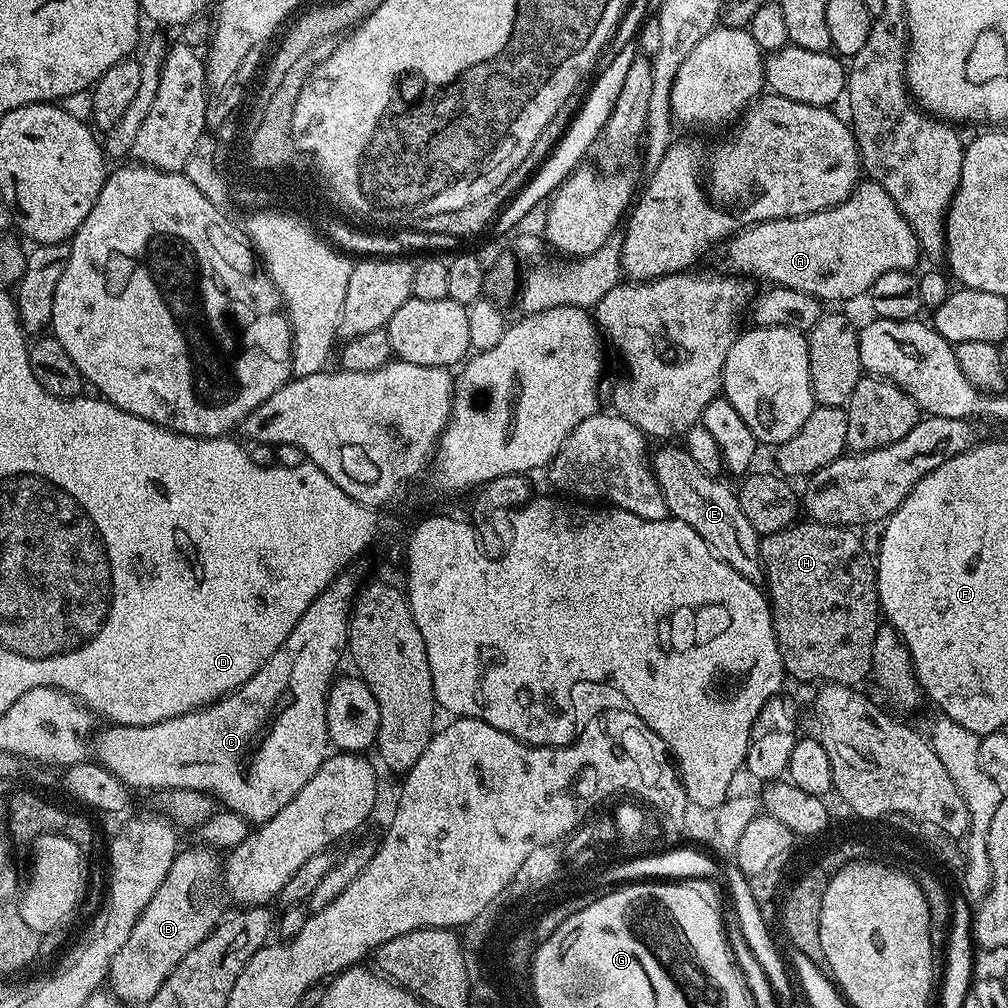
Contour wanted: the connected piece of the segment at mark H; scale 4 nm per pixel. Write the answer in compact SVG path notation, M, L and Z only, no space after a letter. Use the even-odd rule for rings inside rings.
M796 522L791 527L778 530L776 533L766 533L760 537L761 566L763 568L763 579L768 582L766 595L770 601L772 610L772 625L776 631L778 650L782 654L784 671L789 677L796 680L820 680L824 684L846 684L849 686L860 686L872 674L872 659L874 658L874 638L882 627L882 613L880 610L880 599L878 598L878 586L876 585L876 565L873 553L868 552L866 545L860 541L859 531L848 526L838 524L818 524L815 522Z

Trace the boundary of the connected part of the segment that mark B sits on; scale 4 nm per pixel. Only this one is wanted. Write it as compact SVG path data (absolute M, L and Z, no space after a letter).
M195 847L177 851L162 886L158 886L158 894L150 898L138 922L134 922L130 938L110 962L106 984L121 1005L143 1006L150 1002L186 954L211 935L225 915L221 857L216 857L219 855L213 849Z

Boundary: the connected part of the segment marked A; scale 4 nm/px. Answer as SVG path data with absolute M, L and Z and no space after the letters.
M867 178L861 179L856 189L844 199L841 204L833 208L827 208L821 212L814 214L806 214L805 216L795 216L793 220L763 220L760 224L749 224L740 229L727 241L728 247L728 264L733 273L739 274L745 278L757 278L761 276L767 283L772 286L781 288L793 288L794 290L802 290L806 294L815 296L821 302L827 300L852 300L855 296L871 293L874 282L878 282L878 278L882 278L882 274L886 274L890 270L902 270L903 272L915 269L916 263L922 260L920 251L920 243L914 234L914 230L910 226L910 222L906 220L898 210L898 206L894 206L894 202L890 198L890 194L886 194L886 190L882 190L882 186L874 180Z

